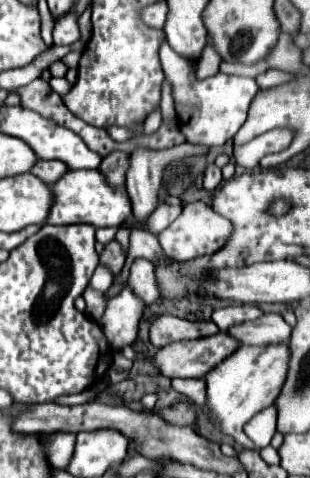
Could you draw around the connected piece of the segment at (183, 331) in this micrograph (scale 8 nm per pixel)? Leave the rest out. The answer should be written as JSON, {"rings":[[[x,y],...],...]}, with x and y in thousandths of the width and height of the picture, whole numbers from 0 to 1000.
{"rings":[[[529,659],[529,663],[510,663],[490,676],[490,684],[484,684],[484,713],[503,726],[529,726],[529,722],[561,718],[561,713],[677,705],[677,701],[697,701],[703,692],[710,688],[684,672],[619,676],[619,672],[600,672],[600,667],[581,667],[581,663]]]}

